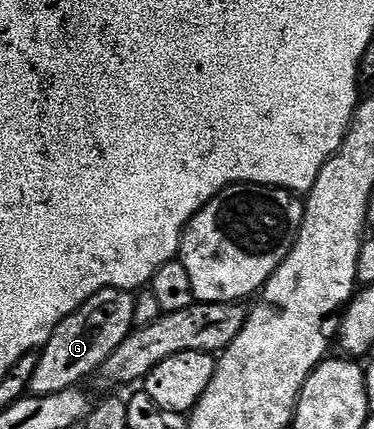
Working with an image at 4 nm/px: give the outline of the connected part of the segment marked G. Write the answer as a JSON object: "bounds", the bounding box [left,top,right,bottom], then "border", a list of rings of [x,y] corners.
{"bounds":[29,289,136,396],"border":[[[101,289],[92,295],[72,315],[68,315],[58,324],[56,331],[50,337],[50,342],[42,346],[38,353],[38,366],[32,375],[29,392],[33,396],[52,395],[56,391],[75,388],[86,376],[97,374],[98,368],[124,343],[124,339],[135,328],[134,312],[136,311],[135,294],[129,289]]]}

